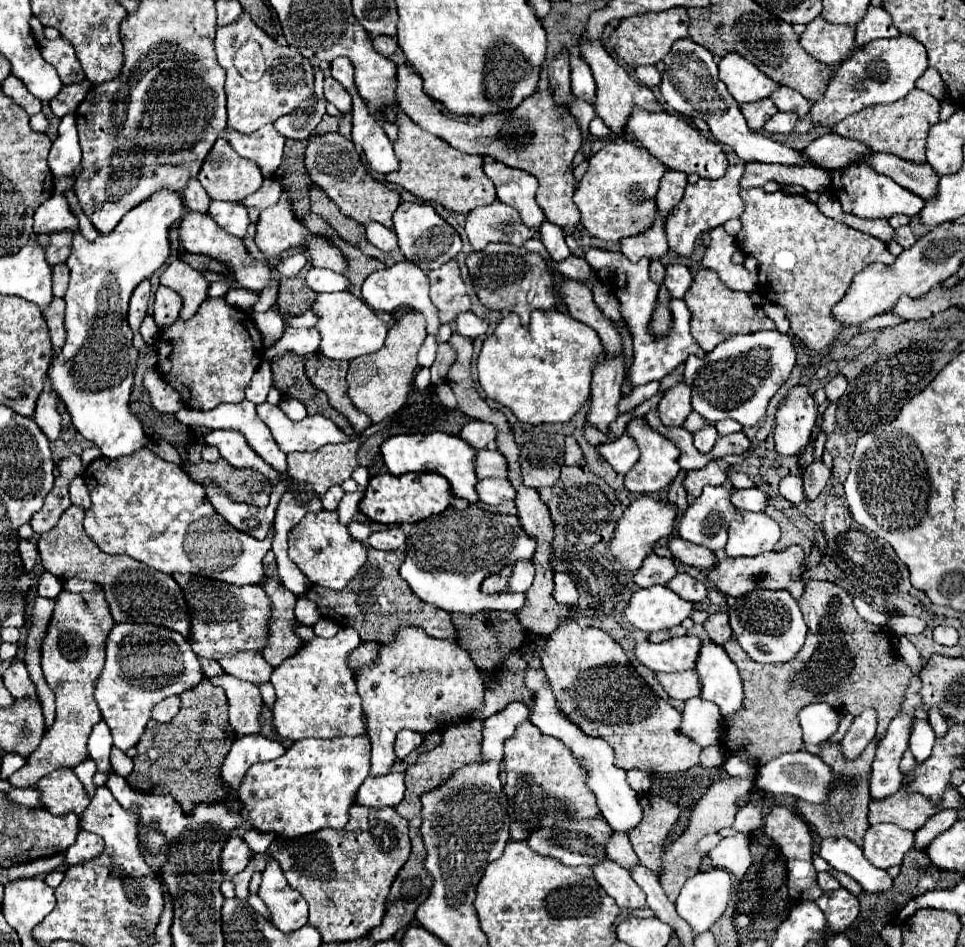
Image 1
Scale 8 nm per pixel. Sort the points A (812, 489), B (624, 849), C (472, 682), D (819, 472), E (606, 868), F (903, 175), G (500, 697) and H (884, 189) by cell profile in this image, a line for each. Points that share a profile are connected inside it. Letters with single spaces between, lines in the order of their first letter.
A D
B
C
E
F
G
H

